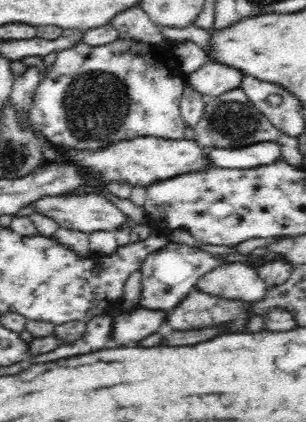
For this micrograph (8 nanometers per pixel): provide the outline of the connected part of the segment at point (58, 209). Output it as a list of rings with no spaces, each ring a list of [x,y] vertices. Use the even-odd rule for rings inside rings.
[[[62,195],[44,197],[33,207],[44,216],[53,218],[61,227],[82,232],[116,232],[128,223],[128,217],[102,195]]]

